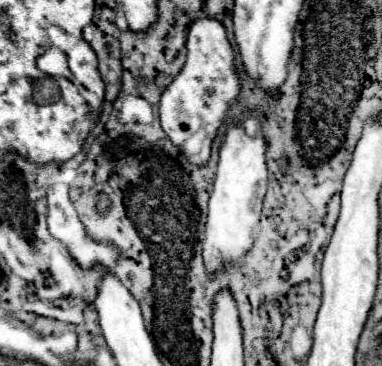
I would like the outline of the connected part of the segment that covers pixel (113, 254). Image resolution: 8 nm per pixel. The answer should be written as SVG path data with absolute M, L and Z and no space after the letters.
M54 184L50 186L48 190L48 230L52 232L54 238L58 238L70 252L70 256L86 270L94 268L96 264L100 266L110 266L112 262L120 260L122 258L122 250L118 250L118 246L114 244L102 244L102 242L96 242L96 238L92 238L88 232L86 232L86 226L80 222L70 198L68 198L68 186L66 184Z

